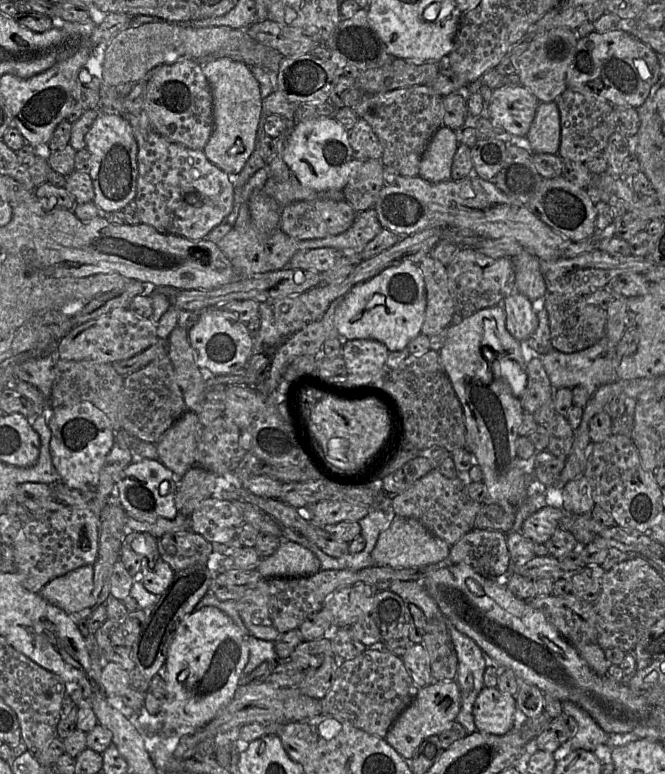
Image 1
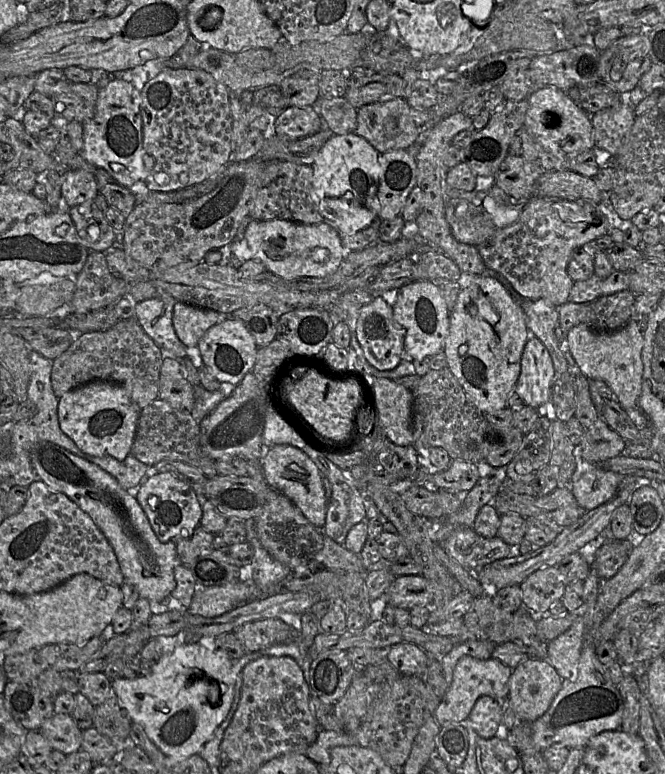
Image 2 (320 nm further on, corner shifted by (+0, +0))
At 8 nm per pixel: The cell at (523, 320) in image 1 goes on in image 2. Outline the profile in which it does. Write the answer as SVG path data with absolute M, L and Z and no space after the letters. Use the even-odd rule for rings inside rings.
M530 337L524 347L515 392L526 406L546 407L552 396L555 370L551 355L540 339Z

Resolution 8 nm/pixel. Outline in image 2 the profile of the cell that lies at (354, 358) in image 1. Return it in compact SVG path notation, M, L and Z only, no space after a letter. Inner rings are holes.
M376 297L361 308L356 335L367 361L376 369L393 370L403 359L405 329L395 321L392 306L383 298Z

